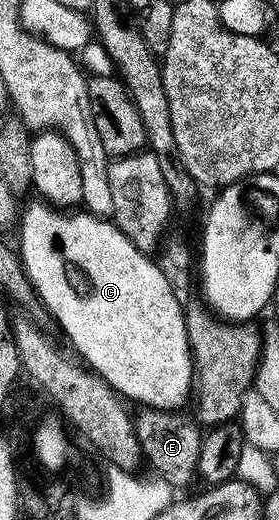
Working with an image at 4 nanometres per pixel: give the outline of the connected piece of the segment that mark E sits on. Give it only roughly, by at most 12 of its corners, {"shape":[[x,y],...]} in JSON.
{"shape":[[143,407],[145,461],[172,490],[196,480],[203,433],[190,416]]}

